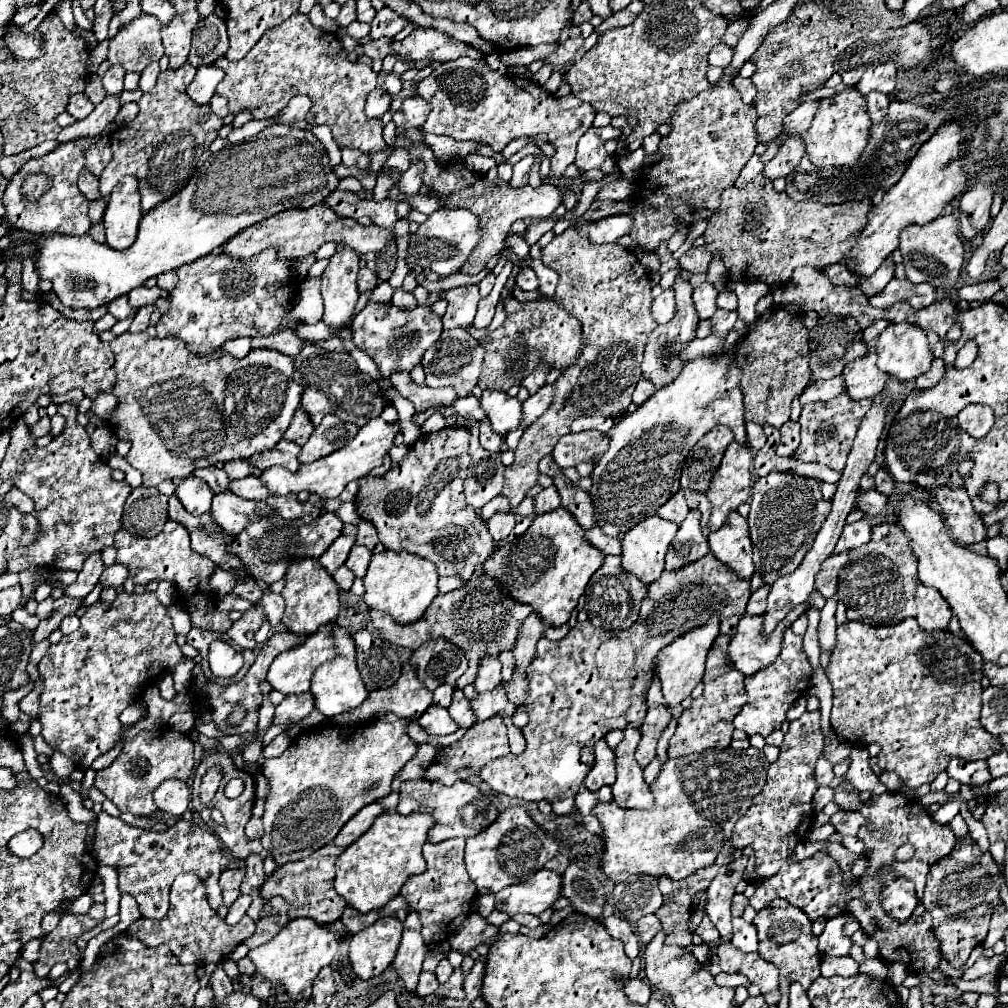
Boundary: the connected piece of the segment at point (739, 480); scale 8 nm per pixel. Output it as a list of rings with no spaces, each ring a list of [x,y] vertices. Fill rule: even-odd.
[[[731,442],[723,454],[723,460],[717,472],[711,478],[707,498],[711,502],[711,518],[709,528],[719,530],[727,514],[737,510],[747,498],[751,490],[751,452],[747,446],[739,442]]]

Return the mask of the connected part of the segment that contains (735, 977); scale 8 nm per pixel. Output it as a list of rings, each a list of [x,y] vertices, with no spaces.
[[[725,972],[719,973],[715,978],[715,983],[721,987],[737,988],[737,986],[749,986],[749,980],[743,978],[741,974],[728,974]]]

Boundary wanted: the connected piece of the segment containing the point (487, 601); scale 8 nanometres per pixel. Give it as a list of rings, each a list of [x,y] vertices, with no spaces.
[[[479,576],[449,594],[443,594],[443,596],[439,594],[427,608],[427,612],[413,624],[399,626],[387,614],[383,614],[379,610],[369,610],[369,616],[371,616],[373,626],[379,630],[379,634],[385,640],[389,640],[391,644],[417,650],[423,642],[427,642],[431,638],[447,638],[447,640],[455,642],[459,648],[463,648],[467,654],[467,660],[469,660],[469,670],[465,672],[465,676],[459,678],[457,688],[461,690],[467,684],[473,684],[481,656],[485,656],[485,654],[499,656],[499,652],[511,650],[521,622],[531,612],[533,612],[531,606],[519,604],[513,598],[505,596],[493,578]]]

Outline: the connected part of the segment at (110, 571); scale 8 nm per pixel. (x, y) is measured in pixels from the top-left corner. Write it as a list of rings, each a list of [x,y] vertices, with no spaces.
[[[113,564],[113,566],[109,566],[109,568],[103,570],[99,584],[101,584],[103,588],[109,588],[109,586],[119,588],[119,586],[123,586],[123,582],[127,580],[127,576],[129,576],[129,574],[127,574],[127,568],[125,568],[125,566]]]

